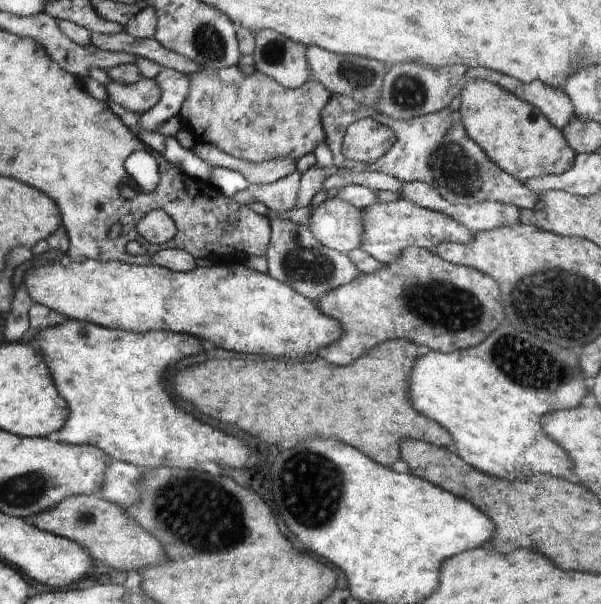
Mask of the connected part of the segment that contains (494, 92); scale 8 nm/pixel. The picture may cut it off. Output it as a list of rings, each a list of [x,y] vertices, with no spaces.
[[[486,80],[466,81],[461,92],[462,123],[466,127],[470,138],[473,139],[487,153],[499,168],[506,170],[511,176],[518,177],[523,183],[529,179],[544,177],[545,175],[560,175],[574,166],[577,153],[571,148],[565,134],[543,114],[539,108],[527,101],[522,101],[514,93],[501,88]]]

